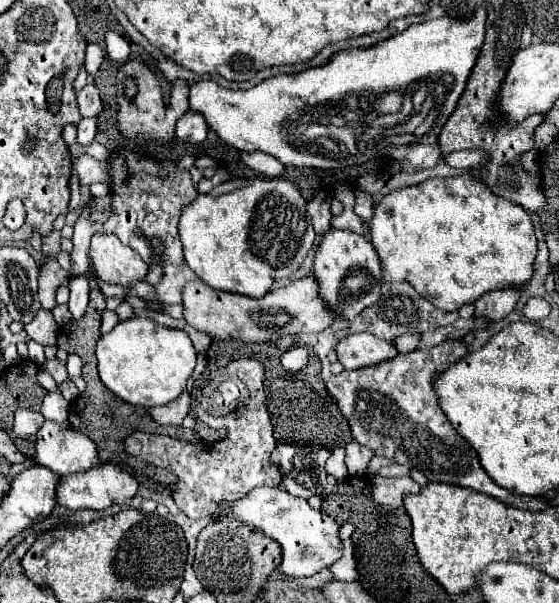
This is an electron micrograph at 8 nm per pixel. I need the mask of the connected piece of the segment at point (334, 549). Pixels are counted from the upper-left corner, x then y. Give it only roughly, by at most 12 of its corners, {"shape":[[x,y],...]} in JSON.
{"shape":[[283,488],[227,508],[277,540],[281,570],[315,576],[343,556],[335,518]]}

